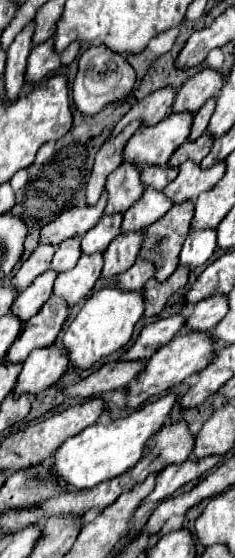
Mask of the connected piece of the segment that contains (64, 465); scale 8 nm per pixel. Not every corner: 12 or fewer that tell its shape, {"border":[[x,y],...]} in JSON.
{"border":[[177,394],[55,452],[53,470],[79,490],[121,476],[167,424]]}

